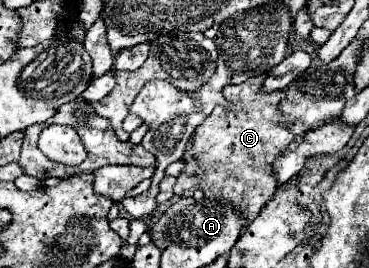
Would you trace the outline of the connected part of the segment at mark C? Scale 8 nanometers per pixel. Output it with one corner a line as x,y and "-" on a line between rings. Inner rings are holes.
260,74
244,84
232,84
222,90
224,98
230,100
234,108
224,110
222,106
216,106
216,110
196,128
196,138
184,152
186,168
174,186
178,196
188,194
188,190
202,190
208,200
226,200
246,218
256,218
268,198
274,196
276,180
272,176
272,162
300,136
292,134
292,128
280,122
284,90
262,92
266,78
268,74

